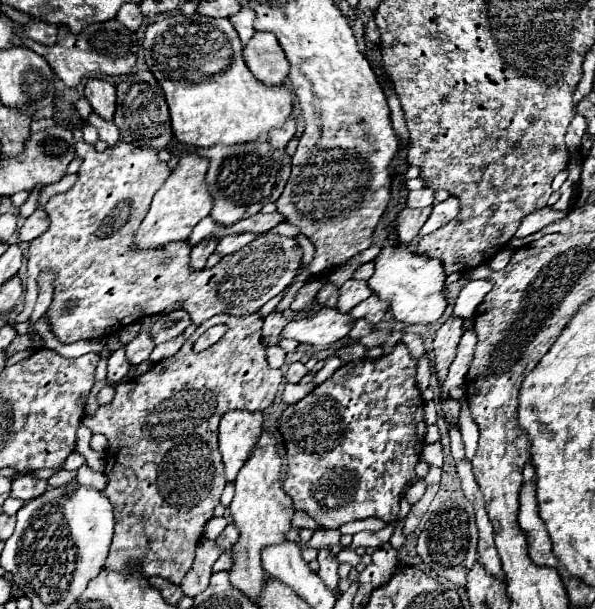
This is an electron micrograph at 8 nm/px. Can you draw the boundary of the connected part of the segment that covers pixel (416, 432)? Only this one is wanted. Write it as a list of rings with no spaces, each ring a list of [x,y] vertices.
[[[399,343],[393,353],[383,359],[365,359],[343,365],[325,383],[317,385],[313,393],[283,411],[279,419],[287,463],[283,487],[293,499],[293,507],[309,513],[319,527],[339,529],[349,521],[367,517],[379,517],[387,523],[399,519],[399,503],[411,485],[411,479],[415,479],[415,465],[419,461],[419,451],[423,451],[423,439],[427,433],[421,393],[415,383],[415,365],[417,361],[409,355],[407,347]]]

